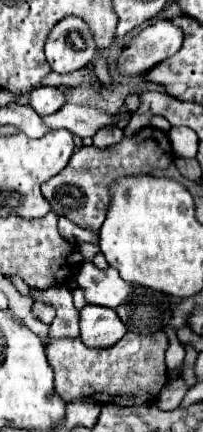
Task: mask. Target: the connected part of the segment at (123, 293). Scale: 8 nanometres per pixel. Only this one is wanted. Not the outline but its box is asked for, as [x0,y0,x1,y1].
[77,262,133,308]

